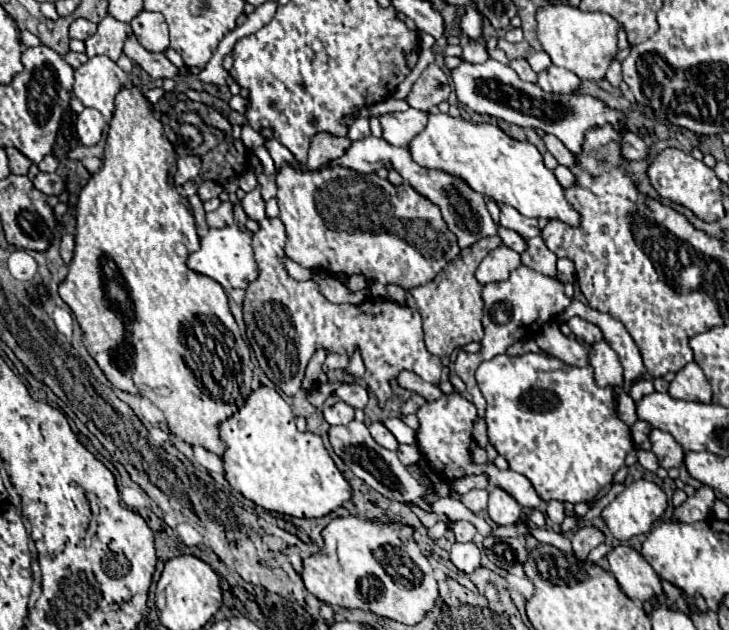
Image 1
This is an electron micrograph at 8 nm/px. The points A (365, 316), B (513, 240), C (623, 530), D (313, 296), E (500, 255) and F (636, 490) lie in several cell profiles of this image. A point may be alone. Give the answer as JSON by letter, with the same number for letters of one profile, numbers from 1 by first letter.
{"A":1,"B":2,"C":3,"D":1,"E":4,"F":3}

